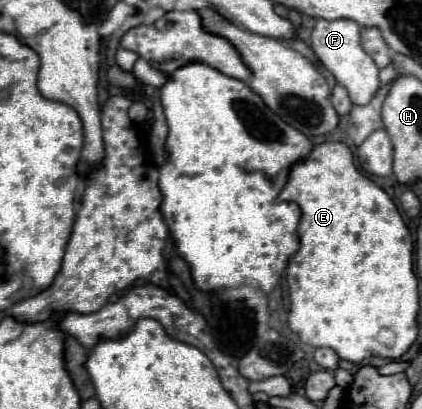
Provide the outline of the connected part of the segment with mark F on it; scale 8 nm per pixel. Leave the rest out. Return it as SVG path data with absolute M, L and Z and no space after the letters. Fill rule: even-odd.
M316 20L312 28L310 46L320 62L330 70L340 86L344 86L354 104L368 104L374 92L380 88L378 66L360 46L360 26L354 20Z

